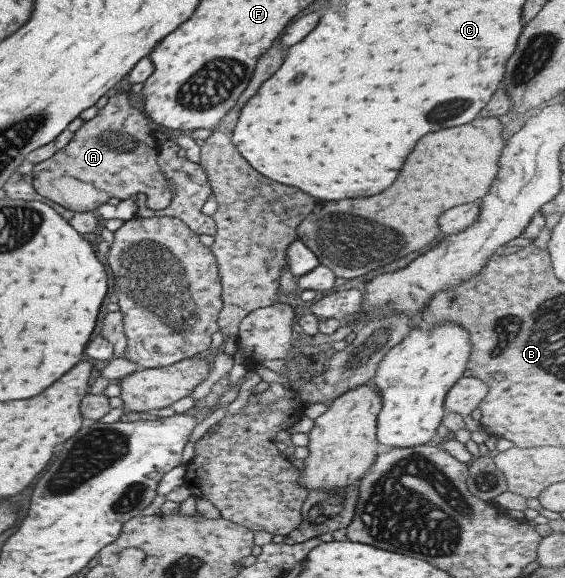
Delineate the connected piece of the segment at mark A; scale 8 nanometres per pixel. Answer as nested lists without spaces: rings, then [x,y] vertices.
[[[125,91],[111,93],[107,103],[98,110],[96,115],[84,121],[66,145],[54,152],[49,159],[34,165],[31,171],[31,182],[34,191],[47,201],[61,205],[75,212],[92,212],[94,208],[106,203],[110,198],[126,200],[135,194],[145,196],[145,205],[150,210],[165,209],[175,191],[168,186],[168,180],[160,172],[158,166],[159,144],[155,140],[154,125],[146,120],[146,112],[129,105]]]

